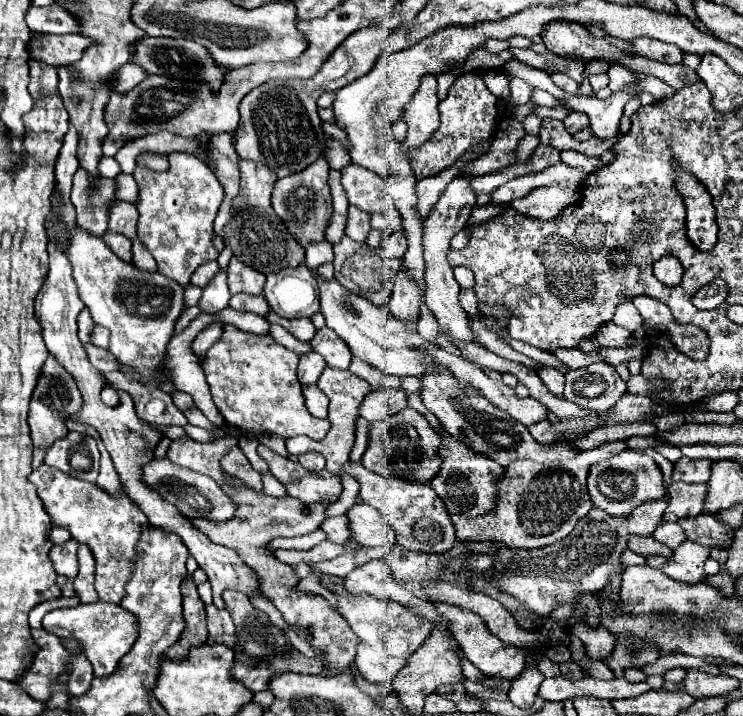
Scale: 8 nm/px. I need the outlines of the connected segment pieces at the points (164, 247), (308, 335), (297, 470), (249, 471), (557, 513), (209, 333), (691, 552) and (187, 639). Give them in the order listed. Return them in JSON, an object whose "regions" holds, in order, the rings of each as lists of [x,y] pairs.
{"regions":[[[[172,152],[172,154],[168,154],[168,164],[170,166],[166,172],[154,172],[144,166],[136,166],[136,170],[134,170],[134,180],[138,184],[136,208],[140,214],[138,226],[136,226],[136,236],[148,248],[148,252],[154,256],[160,274],[176,280],[182,286],[188,286],[192,272],[200,264],[210,262],[210,260],[218,260],[220,252],[214,248],[214,242],[212,242],[214,240],[212,224],[214,224],[218,208],[224,200],[224,188],[220,188],[212,170],[192,154]]],[[[268,312],[268,316],[266,316],[266,320],[268,322],[276,322],[276,324],[280,324],[280,326],[284,326],[290,334],[294,334],[298,340],[302,340],[302,342],[310,342],[312,340],[312,336],[314,336],[314,332],[316,332],[316,328],[314,328],[314,324],[312,324],[312,320],[310,318],[300,318],[300,320],[284,320],[282,316],[276,316],[276,312]]],[[[264,444],[258,446],[258,454],[268,462],[270,472],[286,486],[288,494],[306,504],[318,502],[322,498],[326,498],[328,502],[336,502],[336,498],[342,492],[340,476],[332,476],[328,470],[326,470],[326,474],[308,472],[300,464],[294,464],[286,458],[278,456],[274,450],[270,450]]],[[[236,446],[224,456],[220,464],[222,468],[233,476],[246,482],[254,491],[263,492],[261,475],[255,471],[241,449]]],[[[618,440],[600,444],[590,450],[582,450],[572,458],[570,470],[544,468],[534,460],[514,460],[504,470],[504,476],[496,482],[496,508],[478,518],[450,516],[456,528],[456,538],[478,542],[494,540],[506,544],[508,548],[542,548],[554,544],[556,540],[564,540],[564,536],[572,532],[576,522],[588,516],[586,512],[592,510],[592,502],[586,490],[588,468],[600,460],[612,458],[626,448],[628,444],[624,440]]],[[[212,324],[212,326],[204,328],[204,330],[194,338],[194,342],[190,344],[192,354],[194,354],[198,360],[202,360],[204,352],[206,352],[212,344],[216,344],[216,340],[220,340],[220,336],[222,336],[220,324]]],[[[686,540],[680,548],[674,550],[672,556],[672,564],[664,568],[666,576],[680,580],[680,582],[688,582],[688,584],[696,584],[702,582],[704,578],[704,560],[710,556],[710,550],[700,546],[700,544]]],[[[186,576],[182,582],[182,598],[184,598],[182,608],[184,608],[186,628],[180,634],[180,638],[176,640],[176,644],[172,644],[172,648],[168,648],[168,652],[164,652],[166,658],[184,658],[190,648],[200,646],[208,640],[206,610],[196,592],[196,584],[194,584],[192,576]]]]}

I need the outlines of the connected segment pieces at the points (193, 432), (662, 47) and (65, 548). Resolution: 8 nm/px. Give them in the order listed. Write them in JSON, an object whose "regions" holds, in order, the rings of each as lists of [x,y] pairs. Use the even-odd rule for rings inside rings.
{"regions":[[[[189,423],[185,426],[185,432],[186,434],[188,434],[188,436],[190,436],[191,438],[198,442],[204,443],[214,440],[214,437],[210,432],[203,428],[193,426]]],[[[636,38],[632,40],[638,56],[646,56],[652,60],[660,60],[666,64],[680,64],[684,60],[684,52],[668,42],[652,40],[652,38]]],[[[72,538],[70,542],[66,544],[60,544],[60,546],[54,546],[50,556],[52,556],[52,564],[54,564],[54,570],[62,576],[68,578],[68,584],[62,588],[62,596],[70,598],[74,596],[73,582],[78,574],[78,558],[76,558],[76,550],[78,550],[78,542]]]]}

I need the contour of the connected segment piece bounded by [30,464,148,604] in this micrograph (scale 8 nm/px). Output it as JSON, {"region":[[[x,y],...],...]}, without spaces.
{"region":[[[46,464],[30,474],[30,482],[36,486],[52,526],[66,528],[78,542],[88,544],[92,550],[96,560],[96,592],[100,600],[120,604],[126,594],[124,588],[132,578],[136,558],[140,556],[136,544],[140,540],[140,532],[148,526],[148,518],[128,496],[108,496],[96,484],[72,478]]]}

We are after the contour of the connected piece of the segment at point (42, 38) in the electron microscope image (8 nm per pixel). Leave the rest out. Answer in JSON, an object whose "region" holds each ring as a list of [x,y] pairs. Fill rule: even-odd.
{"region":[[[32,34],[32,40],[28,42],[28,54],[34,60],[40,60],[58,68],[58,66],[78,62],[82,58],[84,48],[90,44],[92,40],[80,34],[62,34],[62,36]]]}

